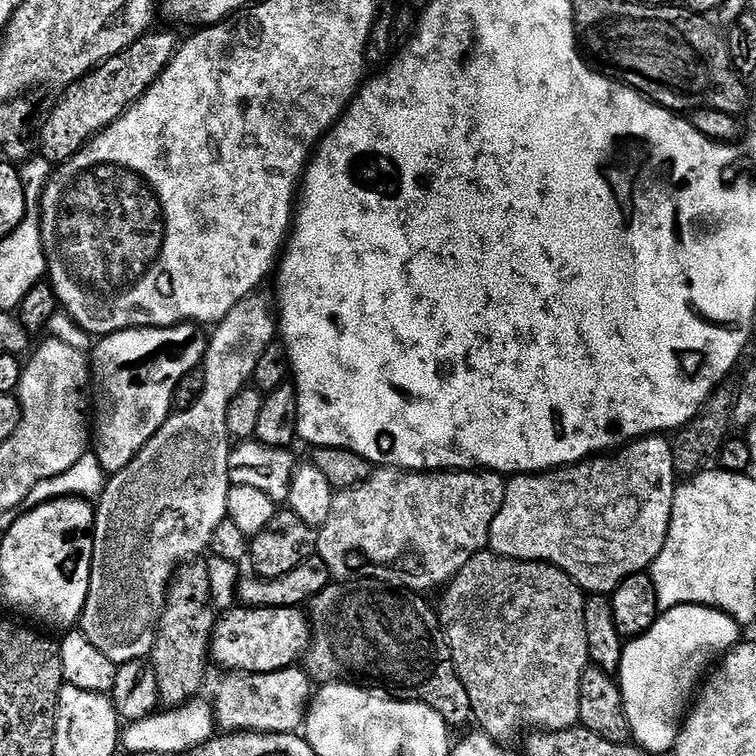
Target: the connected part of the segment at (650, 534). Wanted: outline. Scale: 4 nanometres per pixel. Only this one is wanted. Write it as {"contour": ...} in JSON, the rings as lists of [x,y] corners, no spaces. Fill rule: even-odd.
{"contour":[[[664,434],[641,436],[639,440],[633,440],[611,454],[596,454],[589,459],[581,460],[578,464],[554,468],[551,472],[513,475],[507,481],[504,501],[498,510],[498,514],[493,516],[492,525],[488,531],[488,544],[491,551],[496,552],[499,556],[509,556],[512,560],[543,560],[547,564],[554,565],[555,568],[562,569],[571,580],[576,581],[581,589],[588,594],[611,594],[626,578],[647,573],[651,569],[652,563],[658,558],[658,554],[662,554],[662,546],[666,542],[670,522],[672,521],[672,507],[678,487],[678,479],[676,480],[678,469],[675,466],[672,443],[673,441]]]}

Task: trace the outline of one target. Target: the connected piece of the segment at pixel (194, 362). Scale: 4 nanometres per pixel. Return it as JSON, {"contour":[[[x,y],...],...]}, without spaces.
{"contour":[[[172,324],[169,328],[124,328],[104,336],[90,352],[94,385],[94,451],[105,473],[120,472],[130,466],[137,454],[154,438],[156,431],[168,421],[173,411],[172,395],[187,372],[201,367],[208,351],[209,337],[192,324]]]}

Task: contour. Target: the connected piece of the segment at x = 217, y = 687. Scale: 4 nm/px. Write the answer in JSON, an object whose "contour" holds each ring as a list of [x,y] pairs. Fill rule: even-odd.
{"contour":[[[210,664],[206,667],[203,682],[205,687],[212,690],[211,699],[218,704],[221,701],[226,707],[226,712],[219,711],[216,716],[217,725],[223,733],[235,731],[295,733],[303,727],[307,719],[314,694],[313,679],[300,666],[255,673],[236,669],[223,670],[219,665]]]}

